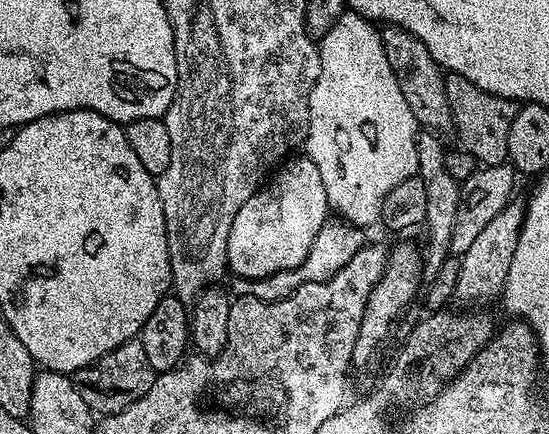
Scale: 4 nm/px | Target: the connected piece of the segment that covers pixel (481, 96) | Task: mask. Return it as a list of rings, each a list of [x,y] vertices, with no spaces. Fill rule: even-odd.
[[[449,73],[446,76],[445,90],[447,91],[447,103],[451,107],[451,115],[453,116],[453,129],[455,134],[457,133],[458,139],[461,140],[458,141],[460,148],[466,149],[482,166],[506,164],[509,161],[507,139],[511,135],[511,123],[515,123],[515,115],[519,108],[518,102],[509,101],[506,97],[499,95],[491,95],[487,91],[475,87],[475,83],[471,83],[471,79],[458,73]]]

